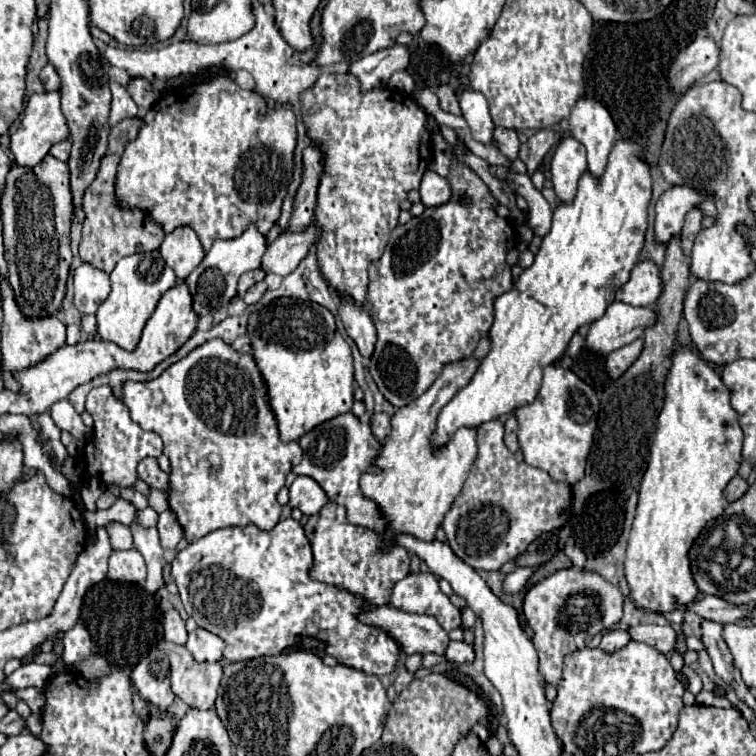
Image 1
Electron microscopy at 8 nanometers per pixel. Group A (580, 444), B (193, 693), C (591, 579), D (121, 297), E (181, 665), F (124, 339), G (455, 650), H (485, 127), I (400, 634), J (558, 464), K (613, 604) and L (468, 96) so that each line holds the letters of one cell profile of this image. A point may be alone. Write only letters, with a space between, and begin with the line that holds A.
A J
B E
C K
D F
G
H L
I

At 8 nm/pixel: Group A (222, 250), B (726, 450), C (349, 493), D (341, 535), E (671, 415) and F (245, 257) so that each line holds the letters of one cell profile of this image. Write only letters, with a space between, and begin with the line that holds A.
A F
B E
C
D

